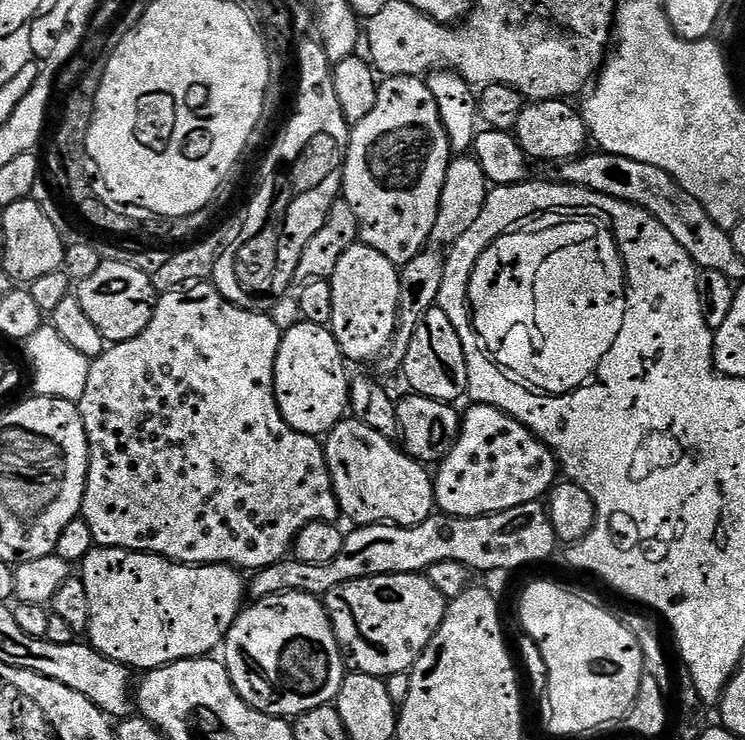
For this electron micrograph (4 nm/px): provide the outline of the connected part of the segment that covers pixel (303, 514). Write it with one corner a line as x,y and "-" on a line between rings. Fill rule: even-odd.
197,282
175,292
163,293
157,299
150,322
142,334
105,347
104,353
89,363
86,390
78,407
88,439
88,481
82,518
86,526
90,526
90,534
94,534
94,545
151,552
153,556
163,556
178,564
228,564
237,570
259,570
285,559
293,551
296,535
308,524
341,519
323,443
315,436
291,428
286,418
282,418
276,401
274,366
281,335
282,331
274,324
271,315
239,308
220,293
215,283

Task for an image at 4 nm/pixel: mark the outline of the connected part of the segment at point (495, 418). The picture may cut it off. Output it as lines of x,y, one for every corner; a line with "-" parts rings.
472,404
469,409
462,416
459,440
435,469
435,507
445,516
474,518
510,510
514,506
547,497
558,480
558,461
551,448
547,448
527,426
507,416
501,408
495,408
492,404

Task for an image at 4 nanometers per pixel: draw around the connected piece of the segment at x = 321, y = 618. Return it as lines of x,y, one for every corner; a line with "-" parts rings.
283,592
249,603
236,617
222,645
222,663
237,694
251,708
268,716
295,718
323,704
332,704
346,675
344,653
332,629
327,610
317,597
301,592

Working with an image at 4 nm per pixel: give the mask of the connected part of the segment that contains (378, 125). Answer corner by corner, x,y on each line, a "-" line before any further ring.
418,76
387,77
380,84
378,102
374,102
374,110
370,110
370,114
366,114
366,118
362,118
362,122
354,125
348,138
348,157
344,163
342,198
348,203
350,210
354,210
354,214
358,217
359,243
378,250
378,254
390,258
390,262
397,266
409,264
415,256
425,251
429,247
432,231
434,230
434,222
438,218
438,202
442,198
442,186
446,182
446,170
452,155
452,147
448,144
446,130
442,126
442,114
438,114
438,102
434,102
434,94
430,94
427,83

